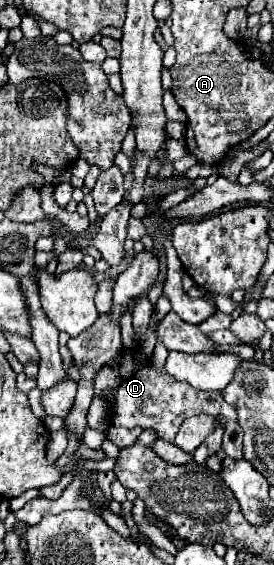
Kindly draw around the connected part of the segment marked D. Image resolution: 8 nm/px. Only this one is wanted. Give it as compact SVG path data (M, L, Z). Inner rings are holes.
M136 352L136 356L133 356L133 353L132 356L130 356L130 353L126 353L124 364L120 364L120 358L118 358L118 364L106 366L106 368L102 368L96 374L94 396L100 396L102 400L106 400L110 404L110 414L112 414L112 424L114 426L124 426L124 428L136 428L136 426L154 428L160 438L172 442L184 418L190 418L190 416L196 416L196 414L202 414L202 412L204 414L212 414L212 416L222 416L222 420L226 424L226 436L224 436L224 444L222 444L224 452L230 458L242 458L244 456L242 454L242 428L236 422L236 410L234 410L234 406L230 406L230 404L224 402L224 398L222 398L220 392L198 390L190 386L190 384L176 382L170 374L156 372L151 364L146 364L147 362L148 358L144 358L140 352Z

